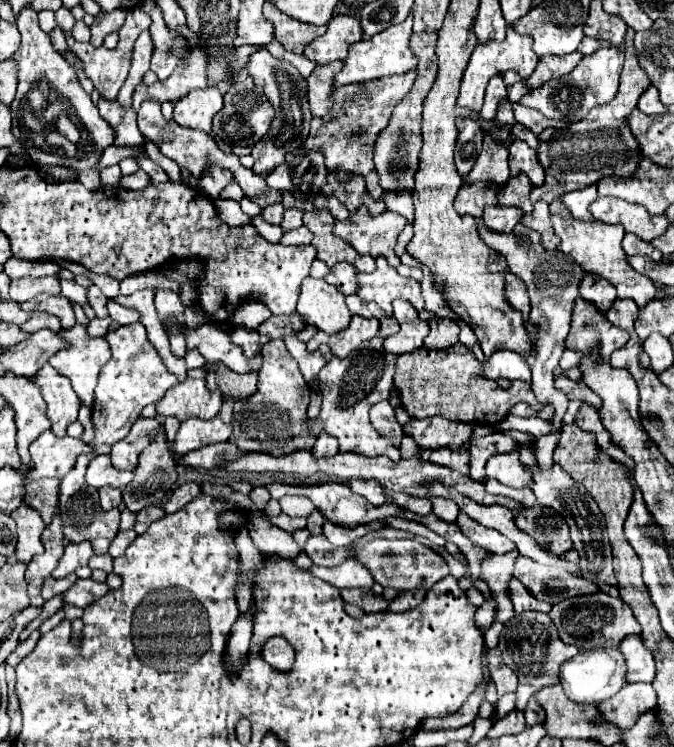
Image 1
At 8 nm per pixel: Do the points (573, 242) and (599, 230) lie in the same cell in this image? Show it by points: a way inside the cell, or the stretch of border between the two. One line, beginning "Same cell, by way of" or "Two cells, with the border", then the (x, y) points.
Same cell, by way of (589, 243)

